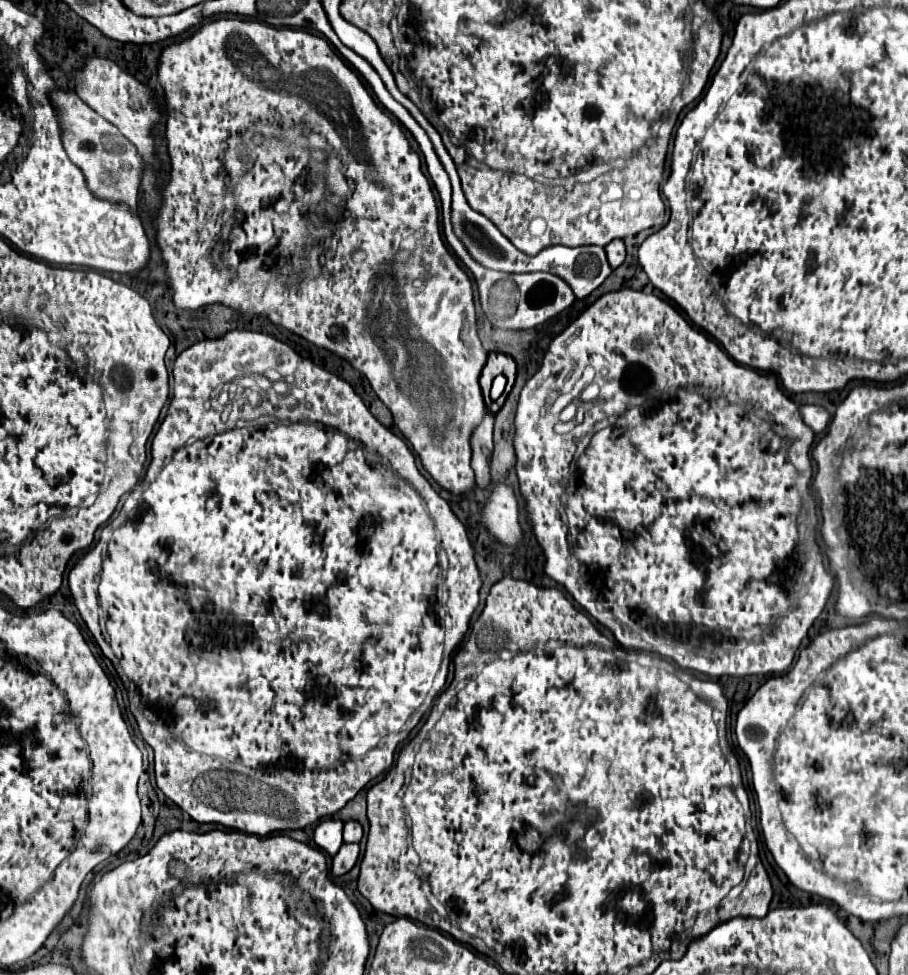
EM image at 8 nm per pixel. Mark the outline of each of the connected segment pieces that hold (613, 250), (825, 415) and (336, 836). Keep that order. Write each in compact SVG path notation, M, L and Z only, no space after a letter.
M613 240L605 246L605 252L607 252L607 260L611 264L611 268L617 268L623 264L625 260L625 244L623 240Z
M801 406L801 416L807 426L813 428L813 432L823 432L831 420L831 414L823 406Z
M329 818L329 820L323 820L317 824L315 832L313 832L313 840L315 844L325 850L329 856L335 856L343 844L343 838L341 838L341 830L343 830L343 822L335 820L335 818Z

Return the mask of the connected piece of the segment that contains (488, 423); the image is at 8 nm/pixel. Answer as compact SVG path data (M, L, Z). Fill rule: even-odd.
M485 412L483 422L475 428L471 436L471 448L473 448L473 460L471 468L475 470L477 486L487 488L491 484L491 474L489 474L489 460L493 452L493 416Z

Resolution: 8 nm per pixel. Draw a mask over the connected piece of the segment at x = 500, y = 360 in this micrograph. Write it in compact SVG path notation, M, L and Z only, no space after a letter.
M491 352L489 354L489 360L481 372L481 378L479 378L479 384L481 384L481 390L483 390L483 398L485 398L485 406L493 408L493 414L499 412L499 406L497 402L491 402L489 398L489 388L491 388L491 382L495 376L503 374L507 378L507 388L505 388L505 394L509 394L513 382L515 382L515 362L511 356L505 356L505 354L497 354L497 352Z

